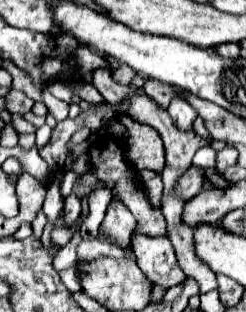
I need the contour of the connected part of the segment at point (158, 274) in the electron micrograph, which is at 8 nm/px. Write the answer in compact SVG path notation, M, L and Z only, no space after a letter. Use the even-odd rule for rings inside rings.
M133 237L133 251L139 269L159 287L169 289L187 279L175 259L175 249L167 237Z

